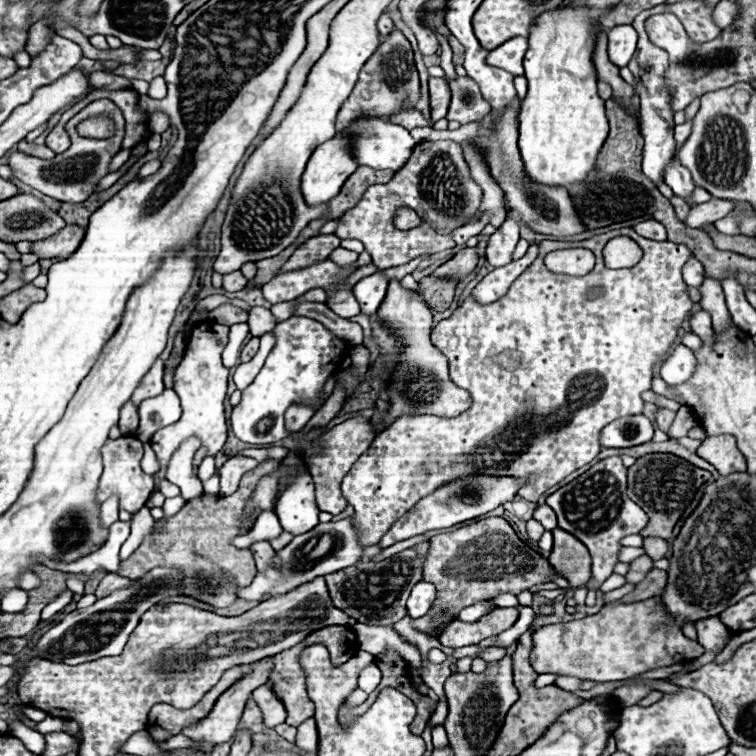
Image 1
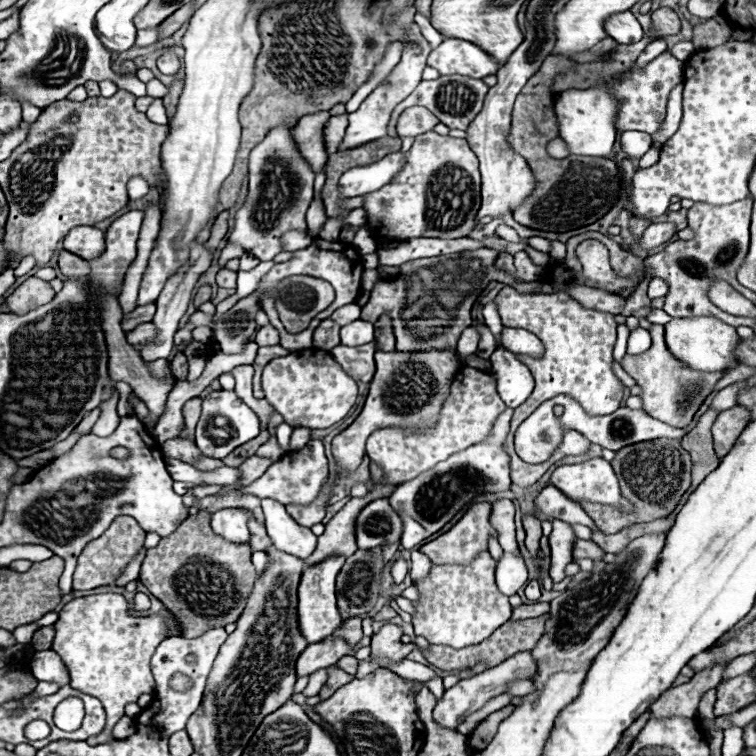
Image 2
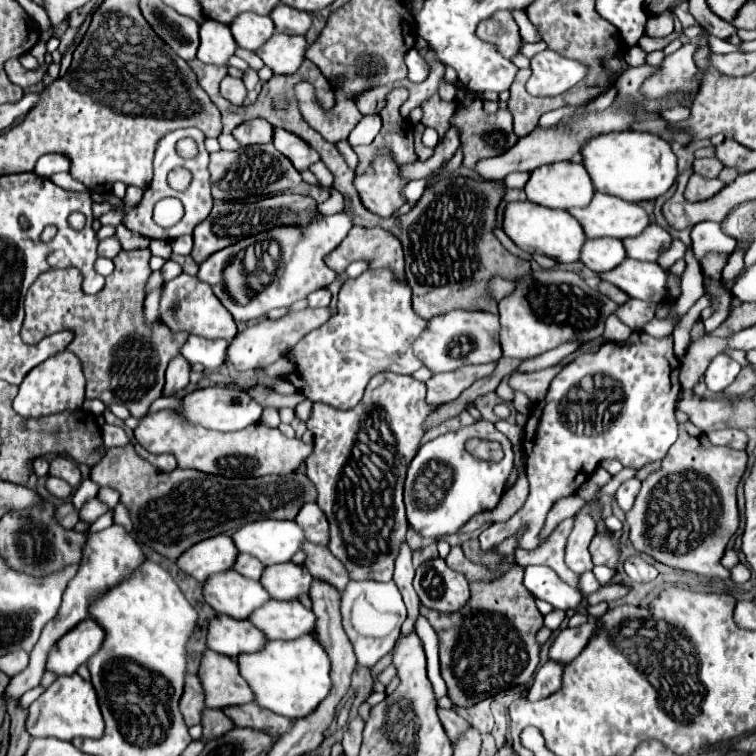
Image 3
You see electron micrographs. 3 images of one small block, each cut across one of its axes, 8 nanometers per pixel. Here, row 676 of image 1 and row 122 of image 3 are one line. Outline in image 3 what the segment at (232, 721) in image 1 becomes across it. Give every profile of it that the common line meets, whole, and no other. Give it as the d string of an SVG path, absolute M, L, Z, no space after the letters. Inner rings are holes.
M254 118L250 122L242 122L240 126L236 126L232 130L232 136L242 144L242 146L250 146L250 144L268 144L272 142L272 126L270 122L262 120L262 118Z

